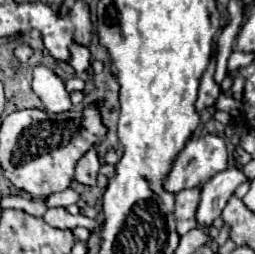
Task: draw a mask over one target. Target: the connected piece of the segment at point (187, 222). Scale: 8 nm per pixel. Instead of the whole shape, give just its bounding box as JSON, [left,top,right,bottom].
[176,189,200,235]

